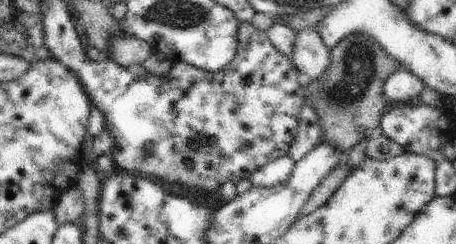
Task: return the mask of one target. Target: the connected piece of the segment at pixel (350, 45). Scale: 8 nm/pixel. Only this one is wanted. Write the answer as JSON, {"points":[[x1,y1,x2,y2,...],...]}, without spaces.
{"points":[[350,34,344,37,340,43,337,43,331,49,331,66,330,69,327,69,327,72,323,75,320,80,312,80,308,86,305,88,305,99,310,100,316,108,319,120,321,121,321,126,323,127,323,141,332,145,332,147,342,150,343,153,349,153,352,148,360,143,361,141,368,139,373,131,380,127,381,119,384,113,387,111,386,105,383,102,383,85,386,83,386,80,395,72,402,69,399,61,388,55,372,37,366,34]]}

